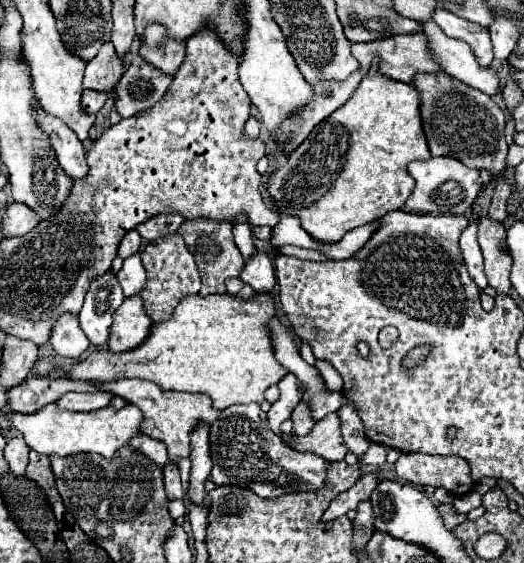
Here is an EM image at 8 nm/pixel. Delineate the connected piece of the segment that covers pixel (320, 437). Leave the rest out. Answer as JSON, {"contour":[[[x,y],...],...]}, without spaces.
{"contour":[[[330,414],[326,418],[322,418],[310,434],[306,436],[296,436],[292,434],[288,438],[288,446],[300,452],[312,452],[328,462],[336,462],[336,460],[344,460],[348,448],[342,440],[342,432],[340,432],[340,418],[338,414]]]}

